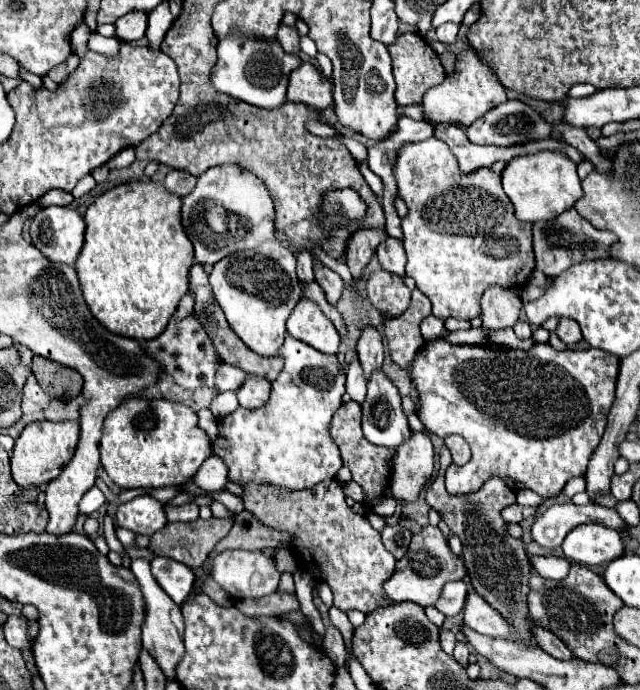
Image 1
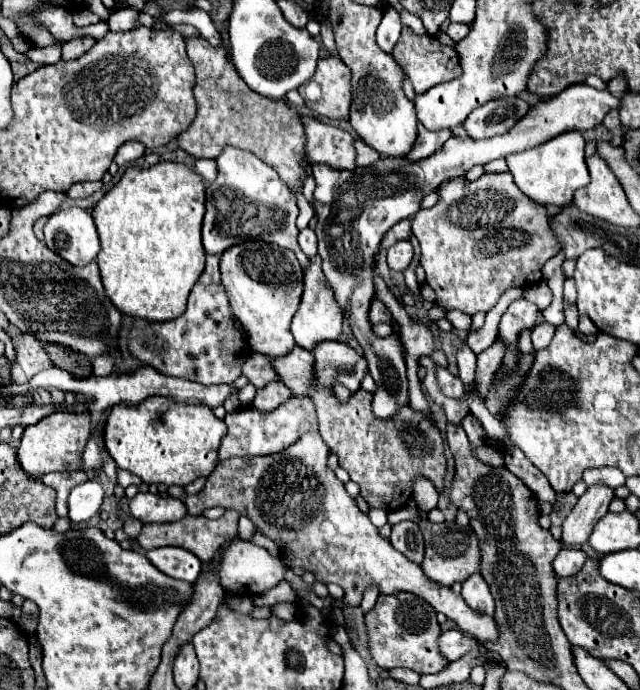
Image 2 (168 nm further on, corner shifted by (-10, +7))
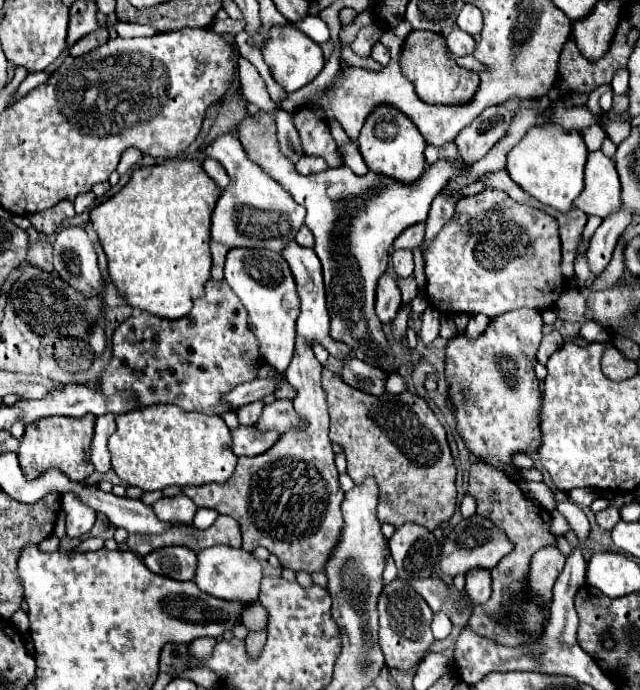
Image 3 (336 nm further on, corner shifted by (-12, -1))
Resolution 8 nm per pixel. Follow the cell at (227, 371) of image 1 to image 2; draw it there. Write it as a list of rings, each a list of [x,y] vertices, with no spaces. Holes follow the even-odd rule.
[[[252,353],[244,365],[242,365],[242,375],[254,385],[254,387],[264,387],[266,383],[274,381],[278,375],[272,369],[270,361],[262,353]]]

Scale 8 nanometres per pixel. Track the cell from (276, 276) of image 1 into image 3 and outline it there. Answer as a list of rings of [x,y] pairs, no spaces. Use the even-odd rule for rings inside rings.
[[[230,249],[226,257],[224,279],[248,311],[248,325],[260,341],[260,353],[264,361],[270,363],[276,371],[284,373],[292,361],[296,319],[300,313],[300,299],[288,263],[280,253],[270,249]]]

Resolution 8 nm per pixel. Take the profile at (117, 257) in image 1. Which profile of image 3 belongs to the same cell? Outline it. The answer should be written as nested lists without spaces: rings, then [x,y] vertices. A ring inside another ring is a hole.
[[[168,159],[164,163],[158,165],[150,165],[150,167],[140,167],[132,171],[130,181],[116,193],[112,195],[108,201],[96,205],[90,211],[90,221],[94,225],[94,231],[98,233],[98,239],[102,243],[102,249],[108,257],[108,269],[110,269],[110,279],[116,285],[118,293],[124,297],[124,301],[128,305],[132,305],[134,309],[142,309],[166,319],[180,319],[186,313],[190,313],[194,299],[198,299],[204,293],[204,283],[210,279],[210,267],[212,267],[212,257],[210,257],[210,217],[212,217],[212,209],[216,205],[216,201],[220,199],[222,189],[206,175],[206,171],[202,169],[202,163],[196,159]]]

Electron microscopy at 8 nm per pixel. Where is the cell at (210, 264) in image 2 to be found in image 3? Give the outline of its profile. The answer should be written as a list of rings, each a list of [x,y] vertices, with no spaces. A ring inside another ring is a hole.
[[[214,241],[214,243],[210,243],[210,249],[212,249],[212,279],[218,279],[220,281],[220,279],[224,279],[222,269],[224,269],[228,247]]]

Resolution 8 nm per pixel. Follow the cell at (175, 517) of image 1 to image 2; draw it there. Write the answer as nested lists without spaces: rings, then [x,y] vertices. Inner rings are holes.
[[[306,433],[290,449],[276,453],[276,455],[270,455],[270,457],[266,457],[266,455],[244,457],[244,459],[232,457],[232,459],[220,461],[214,467],[214,471],[210,473],[206,487],[196,495],[186,495],[184,505],[186,505],[190,515],[202,515],[206,509],[218,507],[218,505],[224,507],[224,509],[234,509],[242,515],[248,515],[252,519],[252,523],[266,537],[270,537],[272,541],[278,543],[280,549],[284,549],[282,559],[294,573],[298,573],[298,569],[300,571],[304,569],[304,571],[314,573],[316,579],[322,581],[322,583],[340,585],[344,589],[344,601],[342,603],[346,607],[360,607],[364,591],[370,585],[376,585],[380,595],[396,595],[400,591],[408,591],[408,593],[414,593],[414,595],[422,597],[424,601],[428,601],[436,611],[444,613],[464,633],[470,633],[480,643],[498,641],[498,625],[496,625],[494,617],[472,611],[460,595],[452,593],[452,589],[440,587],[440,585],[428,581],[426,575],[422,573],[422,569],[416,563],[412,563],[402,553],[398,553],[390,545],[390,541],[378,533],[378,529],[370,523],[370,517],[366,513],[362,513],[358,509],[356,501],[346,493],[344,483],[326,467],[328,453],[330,453],[330,449],[322,441],[320,433]]]

